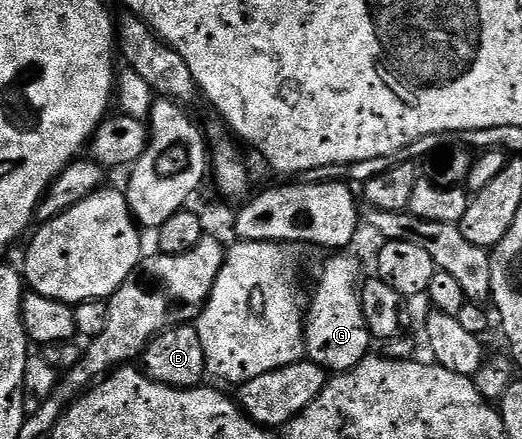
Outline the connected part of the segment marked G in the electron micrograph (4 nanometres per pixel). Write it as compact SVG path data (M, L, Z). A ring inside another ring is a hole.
M336 252L324 262L320 275L316 278L316 287L310 290L310 301L307 307L306 321L304 324L304 340L307 350L306 358L309 362L317 362L329 372L343 372L352 370L364 358L369 357L368 345L374 342L372 333L368 330L366 316L362 312L362 300L360 299L360 262L351 258L348 252Z

